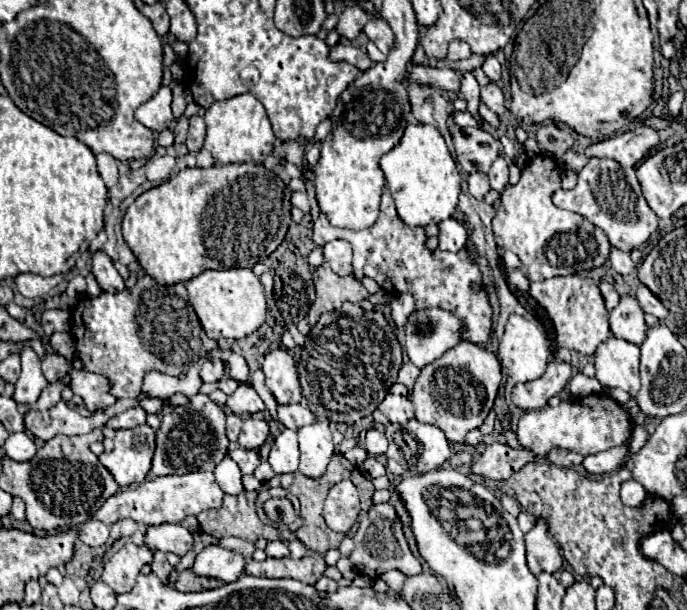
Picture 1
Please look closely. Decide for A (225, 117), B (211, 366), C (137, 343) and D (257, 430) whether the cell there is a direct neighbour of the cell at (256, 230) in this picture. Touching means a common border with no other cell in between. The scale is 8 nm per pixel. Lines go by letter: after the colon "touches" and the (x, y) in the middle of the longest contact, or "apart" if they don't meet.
A: touches (238, 162)
B: apart
C: touches (160, 283)
D: apart

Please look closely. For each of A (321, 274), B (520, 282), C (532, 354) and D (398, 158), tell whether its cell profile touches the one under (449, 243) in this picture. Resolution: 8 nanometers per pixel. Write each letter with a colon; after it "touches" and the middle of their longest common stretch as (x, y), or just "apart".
A: apart
B: apart
C: apart
D: touches (445, 219)

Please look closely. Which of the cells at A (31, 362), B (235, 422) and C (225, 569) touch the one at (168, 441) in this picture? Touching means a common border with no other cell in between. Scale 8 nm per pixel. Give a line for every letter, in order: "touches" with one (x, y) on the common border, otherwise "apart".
A: apart
B: touches (224, 428)
C: apart

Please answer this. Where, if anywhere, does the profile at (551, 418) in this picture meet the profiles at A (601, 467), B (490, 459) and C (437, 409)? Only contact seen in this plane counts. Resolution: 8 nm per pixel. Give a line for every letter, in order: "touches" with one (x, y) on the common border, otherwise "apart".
A: touches (607, 448)
B: touches (531, 451)
C: apart

